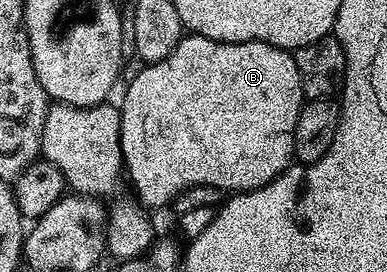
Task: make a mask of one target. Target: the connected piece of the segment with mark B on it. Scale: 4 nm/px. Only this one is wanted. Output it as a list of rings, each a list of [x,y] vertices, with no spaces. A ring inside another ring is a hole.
[[[185,35],[175,47],[175,51],[171,51],[171,55],[167,55],[167,59],[150,61],[140,67],[142,69],[130,79],[125,94],[122,95],[121,101],[119,100],[119,108],[121,111],[121,150],[125,160],[124,176],[127,178],[128,184],[129,181],[133,184],[133,189],[137,192],[138,197],[136,200],[142,206],[148,207],[150,210],[161,209],[164,205],[172,206],[181,194],[200,185],[217,187],[233,193],[262,189],[289,168],[294,160],[295,127],[299,123],[302,107],[307,104],[299,67],[295,67],[295,59],[290,50],[268,45],[266,41],[227,43],[226,41],[216,41],[210,37]]]

